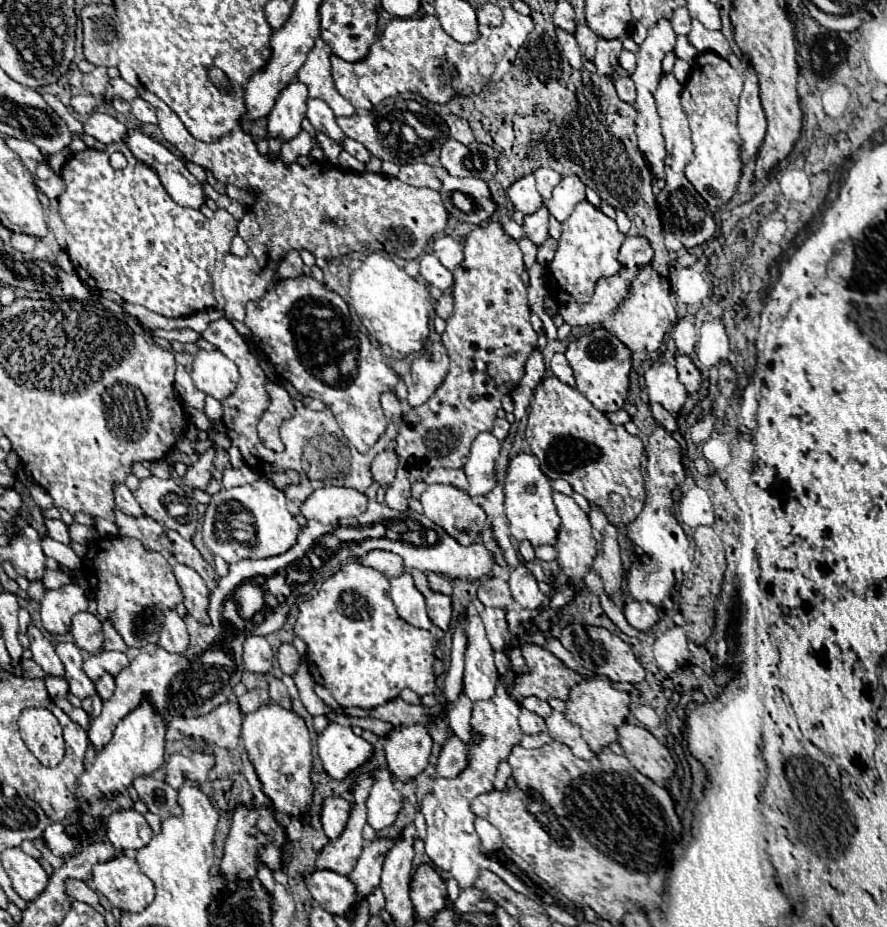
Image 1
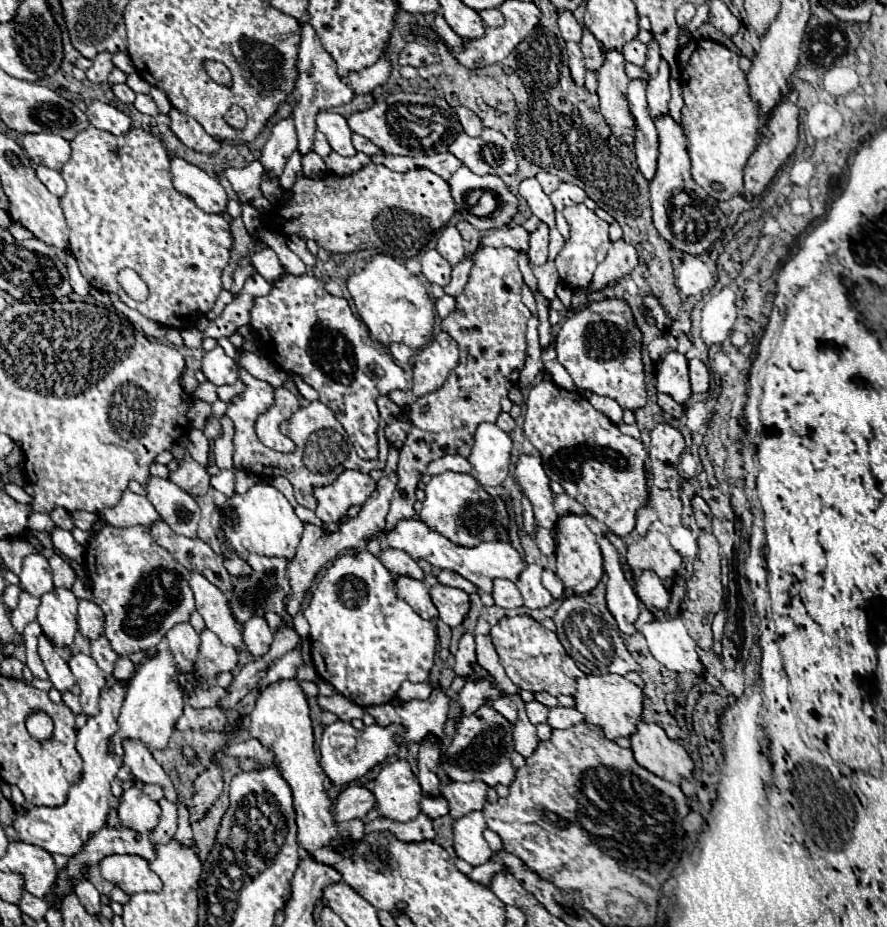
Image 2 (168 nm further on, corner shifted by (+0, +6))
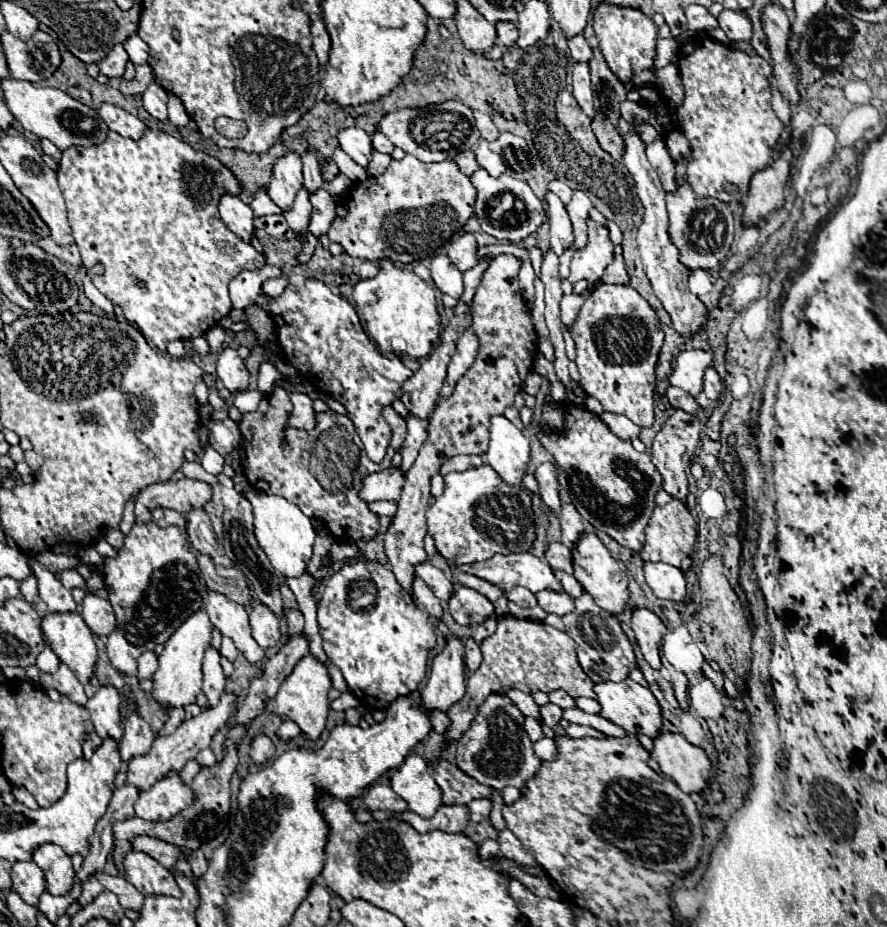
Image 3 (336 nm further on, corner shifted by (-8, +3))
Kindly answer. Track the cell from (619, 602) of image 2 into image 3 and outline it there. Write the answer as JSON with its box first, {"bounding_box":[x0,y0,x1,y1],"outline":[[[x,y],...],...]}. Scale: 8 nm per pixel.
{"bounding_box":[632,609,666,669],"outline":[[[634,609],[632,615],[632,629],[636,633],[636,641],[640,645],[640,651],[644,659],[650,663],[652,669],[662,669],[660,661],[660,643],[662,635],[666,635],[666,625],[660,621],[658,615],[654,615],[648,609]]]}

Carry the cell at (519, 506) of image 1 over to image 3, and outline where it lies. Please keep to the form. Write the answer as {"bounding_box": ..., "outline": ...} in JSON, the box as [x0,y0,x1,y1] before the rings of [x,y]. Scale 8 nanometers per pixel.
{"bounding_box":[536,463,560,513],"outline":[[[542,463],[536,469],[536,481],[540,485],[540,497],[542,501],[552,509],[552,513],[560,513],[560,497],[558,497],[558,479],[556,479],[556,467],[552,463]]]}

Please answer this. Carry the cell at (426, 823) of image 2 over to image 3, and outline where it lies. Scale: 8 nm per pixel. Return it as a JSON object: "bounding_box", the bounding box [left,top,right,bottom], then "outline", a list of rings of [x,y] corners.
{"bounding_box":[396,805,470,833],"outline":[[[442,805],[434,817],[424,819],[420,815],[416,815],[414,811],[404,811],[404,813],[396,813],[396,819],[408,821],[418,833],[428,833],[434,829],[446,831],[446,833],[462,833],[470,821],[468,815],[468,807],[466,805]]]}

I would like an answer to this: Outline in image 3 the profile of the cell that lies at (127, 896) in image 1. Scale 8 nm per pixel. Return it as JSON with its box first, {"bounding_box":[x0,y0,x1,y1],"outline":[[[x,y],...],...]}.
{"bounding_box":[124,851,182,895],"outline":[[[130,851],[124,859],[126,879],[142,893],[142,895],[182,895],[180,887],[176,885],[174,873],[162,867],[156,859],[146,853]]]}

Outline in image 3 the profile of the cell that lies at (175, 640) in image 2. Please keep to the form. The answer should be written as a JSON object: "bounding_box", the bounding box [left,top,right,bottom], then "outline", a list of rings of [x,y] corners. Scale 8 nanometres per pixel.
{"bounding_box":[202,647,226,707],"outline":[[[210,647],[210,649],[206,651],[202,671],[204,671],[204,685],[202,685],[202,691],[206,693],[210,707],[216,707],[220,695],[224,693],[226,677],[224,677],[222,667],[220,667],[220,653],[218,653],[214,647]]]}

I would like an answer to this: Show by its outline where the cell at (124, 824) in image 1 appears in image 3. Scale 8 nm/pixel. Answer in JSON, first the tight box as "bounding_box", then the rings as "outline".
{"bounding_box":[134,771,194,821],"outline":[[[168,771],[154,787],[140,791],[134,803],[136,815],[148,821],[166,821],[194,803],[194,791],[182,781],[178,771]]]}

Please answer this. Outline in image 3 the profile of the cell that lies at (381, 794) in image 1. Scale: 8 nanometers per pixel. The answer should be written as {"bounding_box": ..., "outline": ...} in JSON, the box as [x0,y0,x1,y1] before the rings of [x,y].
{"bounding_box":[390,753,442,817],"outline":[[[416,753],[406,757],[390,781],[392,789],[408,803],[410,811],[420,817],[432,817],[442,805],[442,791],[432,779],[428,763]]]}

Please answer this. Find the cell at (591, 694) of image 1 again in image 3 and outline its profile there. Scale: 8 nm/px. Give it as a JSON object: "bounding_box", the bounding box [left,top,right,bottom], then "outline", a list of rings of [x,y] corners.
{"bounding_box":[594,677,662,739],"outline":[[[626,677],[620,683],[612,683],[612,681],[598,683],[598,685],[594,685],[594,693],[596,693],[596,701],[602,705],[602,717],[608,719],[610,723],[624,727],[630,735],[644,733],[654,739],[660,733],[660,727],[662,727],[660,705],[648,687],[642,687],[636,681],[632,681],[630,677]]]}

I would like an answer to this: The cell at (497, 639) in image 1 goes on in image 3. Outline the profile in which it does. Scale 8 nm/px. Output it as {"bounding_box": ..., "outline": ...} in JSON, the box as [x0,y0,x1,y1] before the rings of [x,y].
{"bounding_box":[506,689,540,721],"outline":[[[510,689],[506,695],[516,703],[516,707],[518,707],[526,717],[532,717],[532,719],[538,719],[538,721],[540,721],[540,713],[538,713],[540,707],[534,703],[532,695],[522,693],[522,691],[518,691],[518,689]]]}

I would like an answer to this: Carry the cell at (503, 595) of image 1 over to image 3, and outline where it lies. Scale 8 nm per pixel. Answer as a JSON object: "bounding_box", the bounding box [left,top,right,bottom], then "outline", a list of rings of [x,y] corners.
{"bounding_box":[506,587,538,607],"outline":[[[514,587],[508,595],[506,595],[510,601],[514,601],[514,603],[518,603],[520,607],[534,607],[538,601],[536,601],[536,595],[530,591],[530,589],[526,589],[526,587]]]}

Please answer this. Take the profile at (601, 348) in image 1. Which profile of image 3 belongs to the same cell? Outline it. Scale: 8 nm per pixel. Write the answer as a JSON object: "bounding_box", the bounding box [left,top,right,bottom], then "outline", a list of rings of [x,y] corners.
{"bounding_box":[572,285,664,427],"outline":[[[600,285],[580,307],[578,319],[572,325],[576,341],[576,365],[582,377],[582,387],[588,395],[602,403],[604,411],[626,415],[638,427],[652,427],[654,423],[654,389],[656,389],[656,363],[664,341],[664,333],[654,309],[630,285]]]}

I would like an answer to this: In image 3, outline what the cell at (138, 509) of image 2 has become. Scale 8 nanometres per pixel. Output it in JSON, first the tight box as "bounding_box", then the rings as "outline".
{"bounding_box":[152,507,186,527],"outline":[[[162,507],[152,511],[152,521],[160,527],[172,527],[172,525],[184,527],[186,525],[186,519],[184,519],[182,513],[178,513],[174,509],[162,509]]]}

